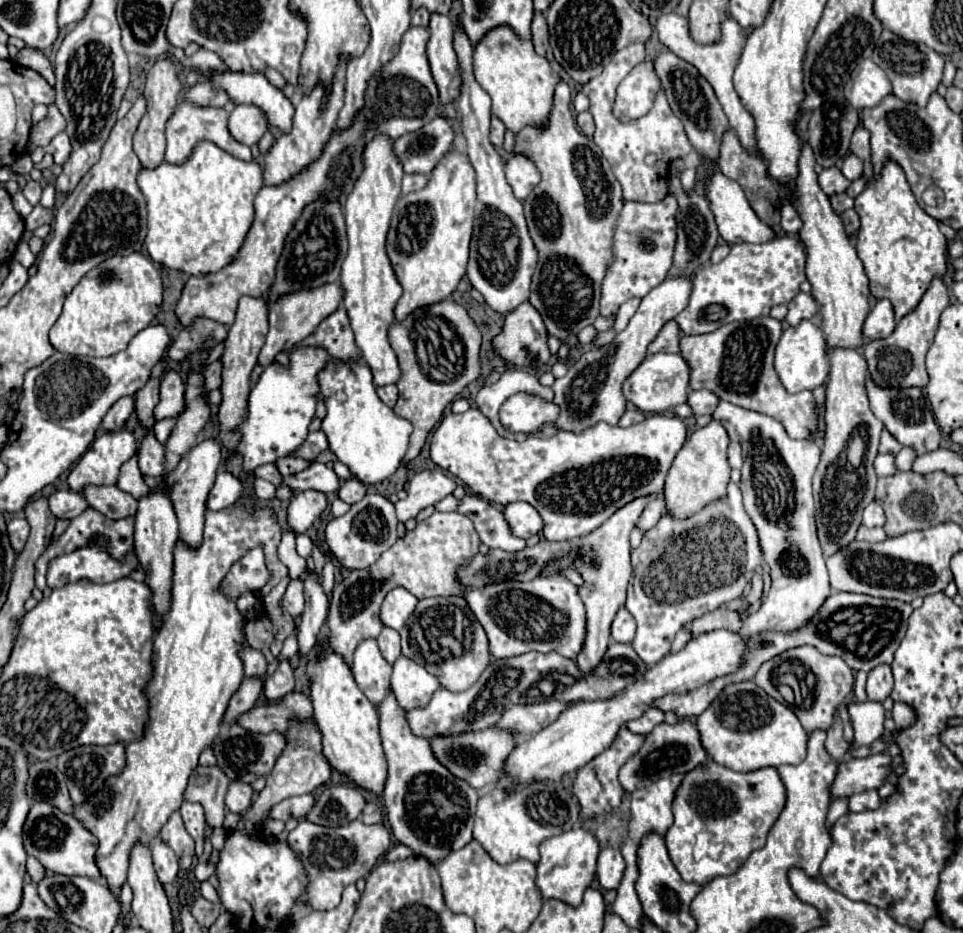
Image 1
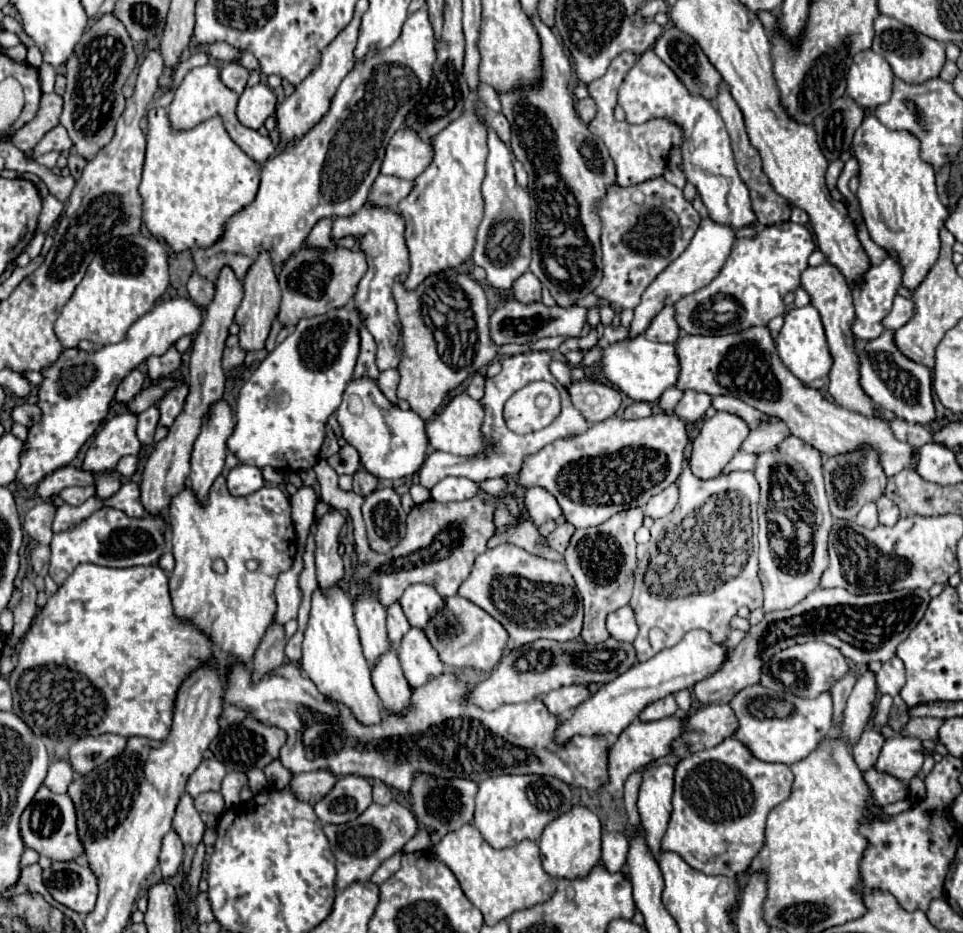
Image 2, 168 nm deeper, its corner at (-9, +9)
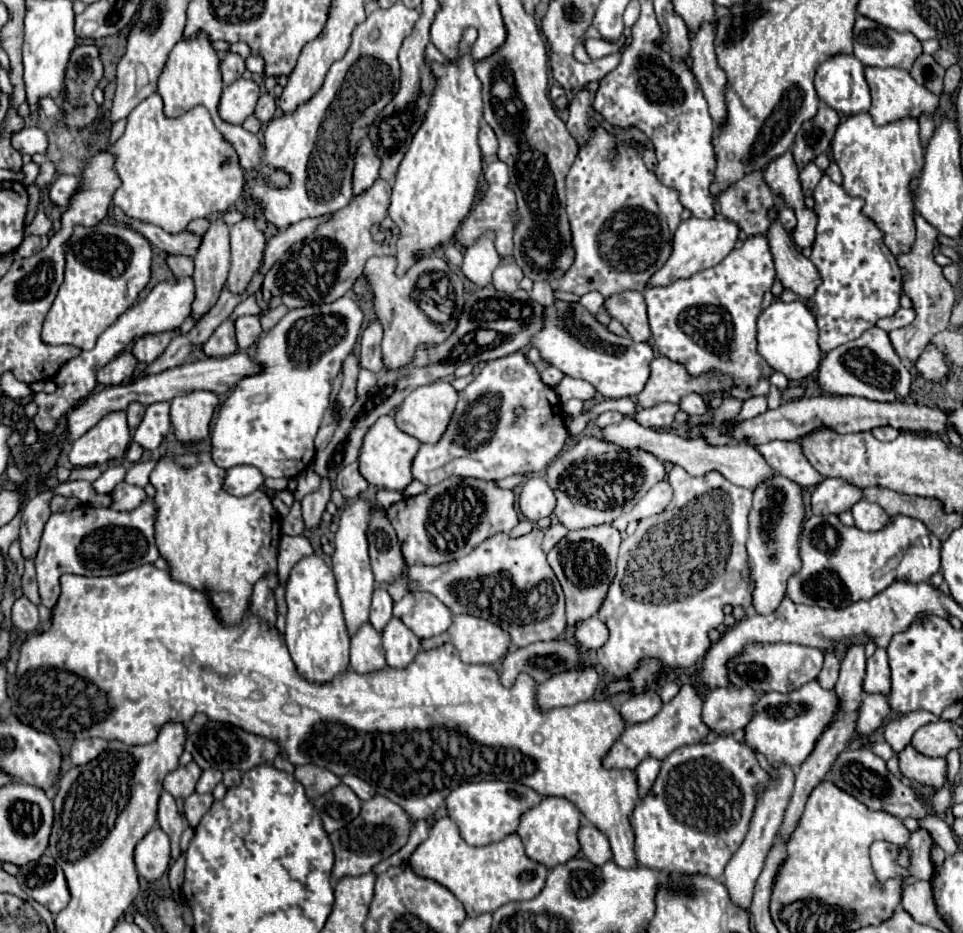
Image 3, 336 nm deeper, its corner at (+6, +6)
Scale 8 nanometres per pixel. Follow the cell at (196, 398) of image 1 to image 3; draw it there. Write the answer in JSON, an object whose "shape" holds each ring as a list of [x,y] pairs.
{"shape":[[[216,219],[210,229],[204,233],[202,245],[194,257],[194,283],[196,283],[196,299],[192,303],[192,317],[198,321],[208,313],[210,307],[218,301],[226,275],[230,269],[230,243],[228,243],[228,227]]]}

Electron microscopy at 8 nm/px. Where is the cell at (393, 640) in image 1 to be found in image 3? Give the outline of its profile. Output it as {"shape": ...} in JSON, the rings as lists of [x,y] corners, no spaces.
{"shape":[[[384,587],[376,589],[372,597],[372,607],[370,607],[370,625],[378,633],[382,633],[390,619],[392,619],[392,599]]]}

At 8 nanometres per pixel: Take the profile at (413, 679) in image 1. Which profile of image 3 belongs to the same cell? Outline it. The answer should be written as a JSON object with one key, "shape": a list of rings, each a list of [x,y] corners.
{"shape":[[[392,619],[382,631],[382,645],[386,651],[386,665],[406,669],[420,653],[420,639],[400,619]]]}

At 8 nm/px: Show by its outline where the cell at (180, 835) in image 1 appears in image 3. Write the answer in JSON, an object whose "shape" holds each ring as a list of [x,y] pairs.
{"shape":[[[166,791],[160,795],[160,803],[158,803],[158,825],[170,837],[172,859],[176,859],[180,855],[180,845],[178,843],[180,843],[182,831],[188,827],[188,821],[178,811],[174,797],[170,793],[166,793]]]}

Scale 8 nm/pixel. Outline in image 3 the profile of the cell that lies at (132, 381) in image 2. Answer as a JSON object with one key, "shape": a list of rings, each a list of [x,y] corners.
{"shape":[[[124,351],[120,353],[112,363],[104,365],[100,371],[98,371],[98,383],[102,387],[116,387],[120,385],[124,379],[130,379],[134,375],[138,367],[138,361],[134,359],[134,355],[130,351]]]}

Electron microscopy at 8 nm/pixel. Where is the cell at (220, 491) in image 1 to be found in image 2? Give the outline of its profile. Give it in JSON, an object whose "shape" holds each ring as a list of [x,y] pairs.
{"shape":[[[239,464],[227,474],[227,486],[233,496],[247,496],[265,486],[263,474],[257,466]]]}

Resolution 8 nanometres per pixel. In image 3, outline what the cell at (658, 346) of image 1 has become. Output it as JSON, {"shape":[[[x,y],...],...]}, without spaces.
{"shape":[[[624,291],[620,295],[612,295],[612,299],[604,301],[604,309],[626,327],[636,343],[648,341],[652,337],[644,295],[640,291]]]}

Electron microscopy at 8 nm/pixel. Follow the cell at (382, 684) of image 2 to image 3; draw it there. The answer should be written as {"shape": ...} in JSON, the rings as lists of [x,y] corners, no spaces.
{"shape":[[[366,623],[350,639],[350,669],[360,675],[366,675],[370,671],[382,671],[384,667],[386,661],[380,633],[376,633],[370,623]]]}

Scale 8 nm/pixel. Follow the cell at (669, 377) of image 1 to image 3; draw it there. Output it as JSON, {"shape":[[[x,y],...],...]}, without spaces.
{"shape":[[[556,301],[552,307],[546,307],[544,331],[532,339],[532,345],[540,349],[544,361],[568,377],[592,383],[596,391],[608,399],[636,397],[650,379],[650,361],[654,359],[650,343],[634,343],[630,337],[618,337],[606,331],[580,303]]]}

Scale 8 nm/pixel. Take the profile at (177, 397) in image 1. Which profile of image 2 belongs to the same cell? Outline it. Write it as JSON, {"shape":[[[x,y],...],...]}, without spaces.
{"shape":[[[179,386],[179,388],[171,390],[171,392],[159,402],[159,412],[161,412],[159,426],[171,428],[171,424],[175,422],[175,418],[183,412],[187,394],[189,394],[189,388],[187,388],[187,386]]]}

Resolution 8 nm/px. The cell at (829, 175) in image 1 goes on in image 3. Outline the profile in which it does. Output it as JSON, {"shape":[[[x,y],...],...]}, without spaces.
{"shape":[[[808,163],[802,171],[800,171],[800,183],[802,183],[802,191],[806,197],[812,197],[814,187],[818,185],[820,177],[822,177],[822,169],[816,163]]]}

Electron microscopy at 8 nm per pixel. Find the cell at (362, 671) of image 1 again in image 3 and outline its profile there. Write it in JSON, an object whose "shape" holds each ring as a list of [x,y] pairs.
{"shape":[[[358,499],[342,509],[340,515],[340,527],[334,537],[334,555],[332,555],[332,571],[336,577],[336,587],[338,587],[338,597],[342,601],[342,611],[344,611],[344,621],[348,627],[348,635],[352,637],[364,623],[368,623],[368,613],[370,613],[370,599],[376,589],[376,581],[370,569],[368,561],[368,541],[366,541],[366,529],[368,529],[368,515],[370,507],[374,503]]]}

